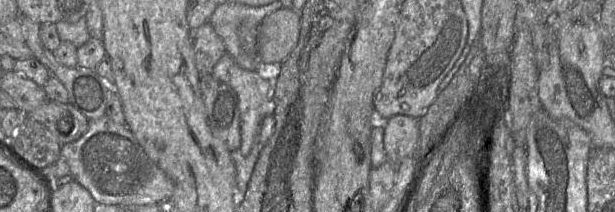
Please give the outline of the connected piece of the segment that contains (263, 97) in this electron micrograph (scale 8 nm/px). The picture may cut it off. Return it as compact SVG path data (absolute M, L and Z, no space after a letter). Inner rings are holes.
M227 53L217 61L211 75L229 85L237 93L240 111L241 144L240 152L246 156L258 138L261 123L267 115L273 114L275 79L263 78L257 71L240 67Z

